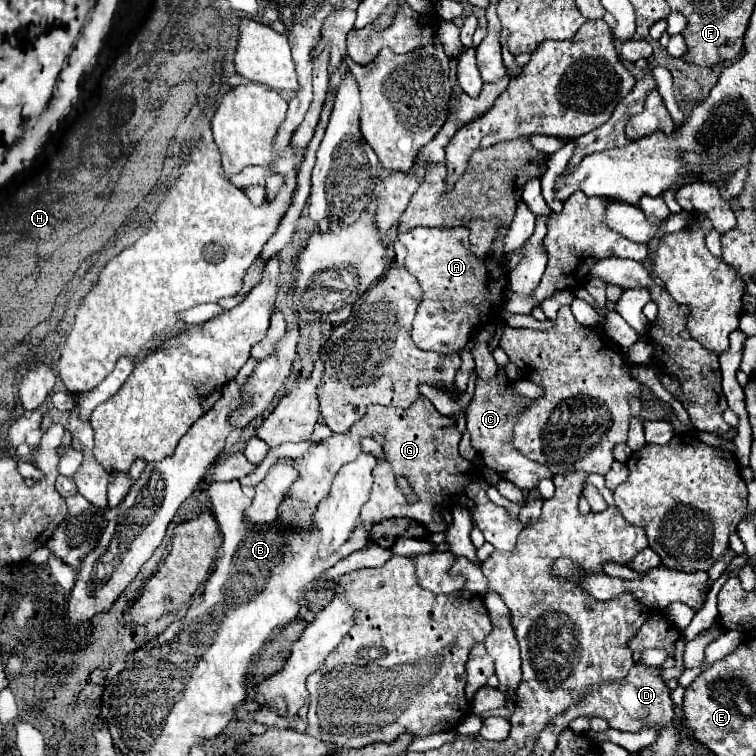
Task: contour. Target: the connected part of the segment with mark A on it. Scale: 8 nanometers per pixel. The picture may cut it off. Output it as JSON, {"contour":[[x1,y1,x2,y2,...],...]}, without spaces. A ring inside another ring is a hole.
{"contour":[[414,227,408,233,400,233,398,239,408,249,406,255,406,269,418,279,422,287,422,301,412,325,412,339,424,351,438,351,438,353,460,353,478,333,482,327,488,325,498,317,498,309,504,303,506,291,506,269,504,257,476,257,470,251,468,243,468,227,454,227,454,229,428,229,428,227]]}

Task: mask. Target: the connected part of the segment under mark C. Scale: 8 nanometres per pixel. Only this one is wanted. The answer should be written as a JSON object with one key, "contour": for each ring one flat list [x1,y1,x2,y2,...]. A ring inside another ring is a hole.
{"contour":[[476,379,476,391,474,397,466,409,466,421,468,421,468,433,472,437,472,447,482,455,486,466,494,469,502,479,514,483,520,489,534,489,538,487,538,481,544,477,552,477,552,471,546,465,534,463,526,459,520,451,514,449,510,435,514,427,514,419,522,407,526,407,530,399,524,399,522,403,514,401,514,395,510,387,506,387,504,393,498,391,498,379,482,381]]}

